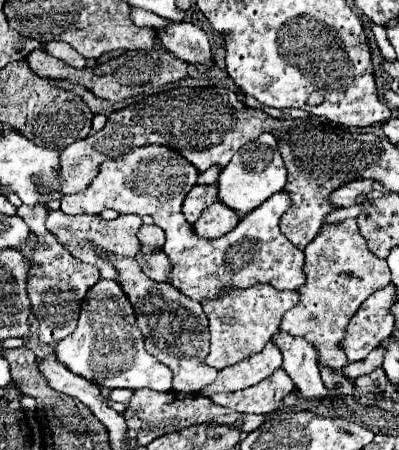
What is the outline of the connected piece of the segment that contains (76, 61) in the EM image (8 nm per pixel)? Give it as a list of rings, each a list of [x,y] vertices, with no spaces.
[[[47,42],[45,44],[45,52],[51,54],[53,58],[65,62],[67,66],[85,68],[85,58],[79,52],[75,52],[73,48],[69,48],[69,44],[63,44],[63,42]]]

